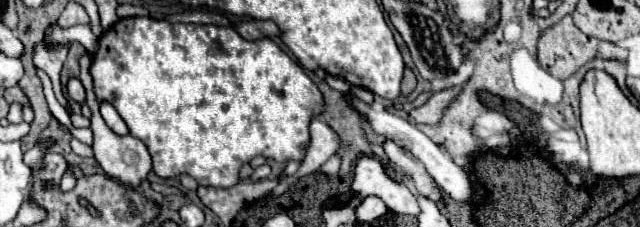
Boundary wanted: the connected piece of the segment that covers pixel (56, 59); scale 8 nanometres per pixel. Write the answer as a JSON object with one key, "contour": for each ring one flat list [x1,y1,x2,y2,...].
{"contour":[[40,43,34,51,34,63,50,77,59,103,66,109,70,109,68,105,70,99,66,97,62,81,60,81,60,69,62,69,62,63,66,59,66,53,68,53,68,49,56,49,56,53,48,53,48,49,44,49,44,43]]}

